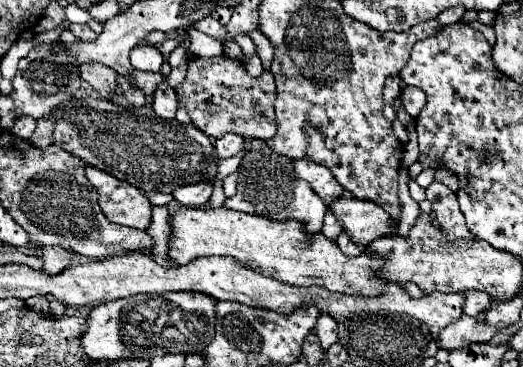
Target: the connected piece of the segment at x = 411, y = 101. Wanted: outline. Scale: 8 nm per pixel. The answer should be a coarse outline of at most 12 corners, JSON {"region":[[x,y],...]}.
{"region":[[407,86],[401,94],[403,108],[417,118],[425,106],[425,92]]}

